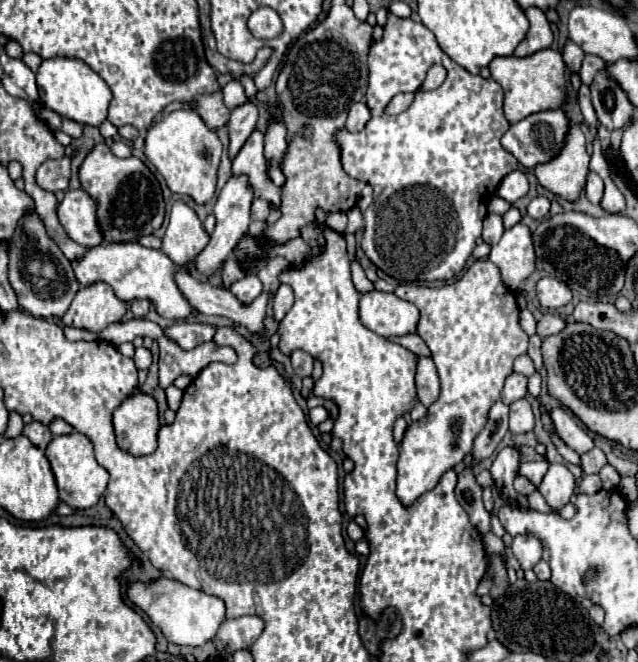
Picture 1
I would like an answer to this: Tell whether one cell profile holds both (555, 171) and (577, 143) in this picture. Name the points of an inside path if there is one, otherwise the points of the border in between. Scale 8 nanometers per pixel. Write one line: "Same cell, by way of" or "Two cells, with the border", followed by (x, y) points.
Same cell, by way of (565, 158)

